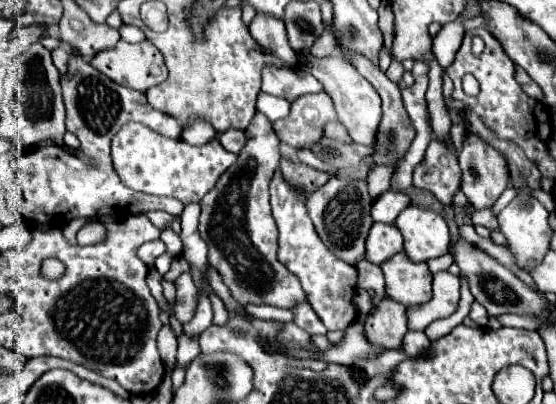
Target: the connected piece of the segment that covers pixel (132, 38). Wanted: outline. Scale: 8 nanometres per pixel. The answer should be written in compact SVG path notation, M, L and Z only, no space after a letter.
M123 24L123 26L119 28L119 32L121 32L121 38L127 40L127 42L143 42L143 40L145 40L145 34L143 34L137 26Z

